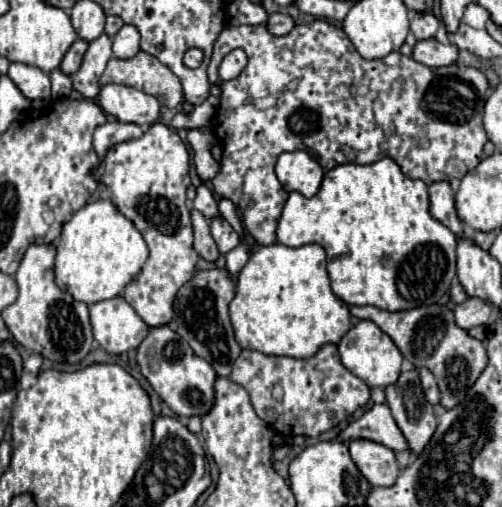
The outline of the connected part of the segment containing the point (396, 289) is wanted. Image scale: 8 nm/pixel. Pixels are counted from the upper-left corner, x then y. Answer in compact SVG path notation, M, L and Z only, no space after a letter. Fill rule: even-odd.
M382 157L376 163L344 163L324 173L314 197L290 193L276 229L278 241L288 247L316 243L326 249L332 291L346 305L374 305L386 311L404 311L438 303L456 277L456 235L430 215L428 187L410 179L398 163Z

